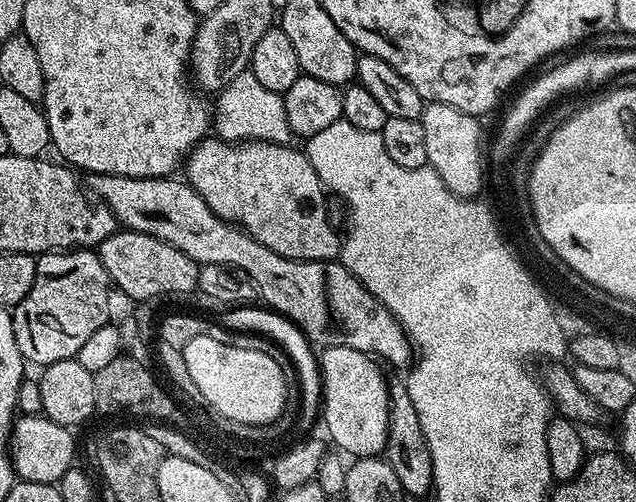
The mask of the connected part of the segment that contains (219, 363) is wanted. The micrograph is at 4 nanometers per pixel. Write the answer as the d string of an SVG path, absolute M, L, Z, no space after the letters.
M202 335L190 339L182 352L190 379L194 379L206 403L218 415L238 424L266 425L282 414L286 404L286 379L282 379L282 370L270 355L229 347Z

